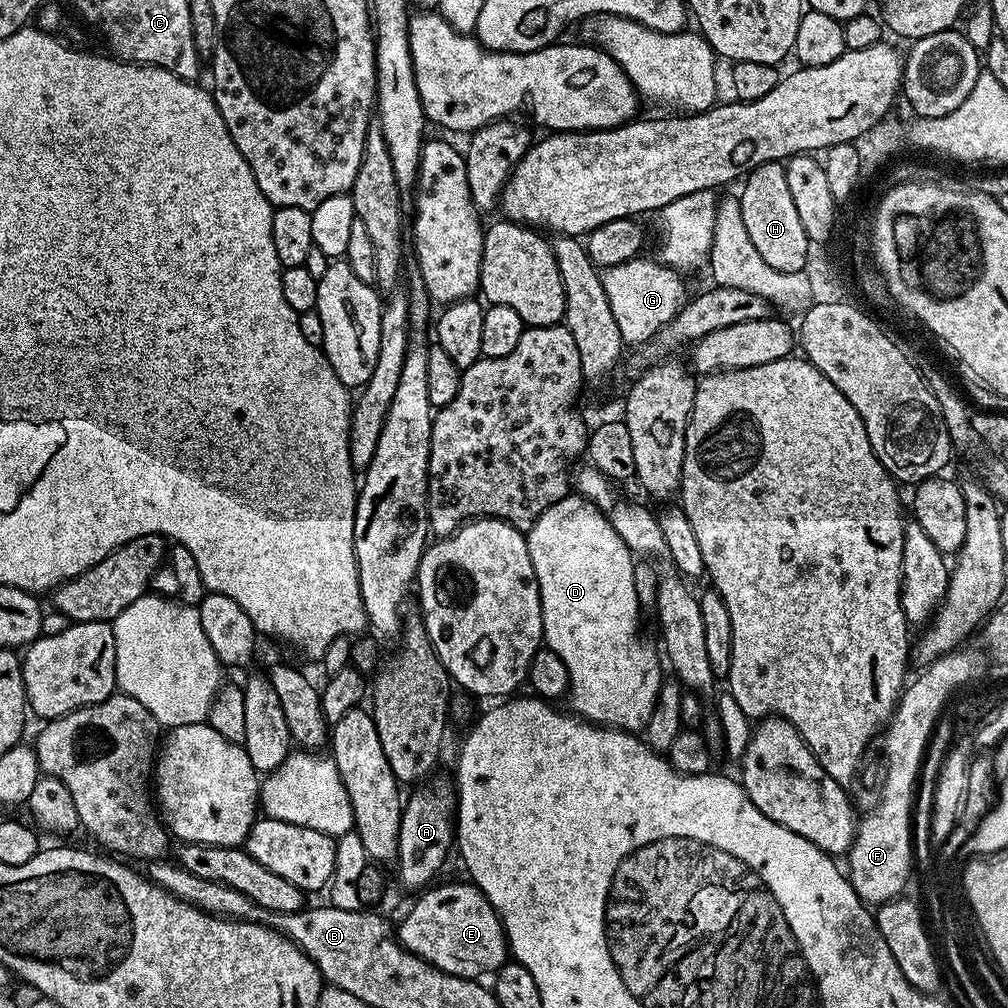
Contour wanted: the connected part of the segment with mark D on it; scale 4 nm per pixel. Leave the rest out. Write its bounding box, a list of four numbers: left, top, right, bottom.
[526,494,666,730]

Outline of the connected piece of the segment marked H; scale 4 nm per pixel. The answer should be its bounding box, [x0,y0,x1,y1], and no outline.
[738,161,812,272]

